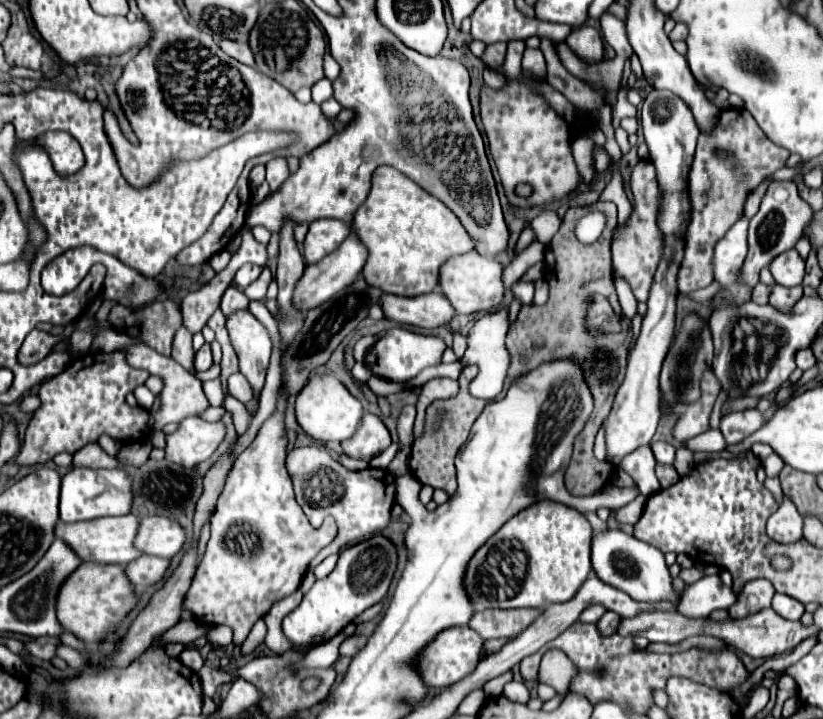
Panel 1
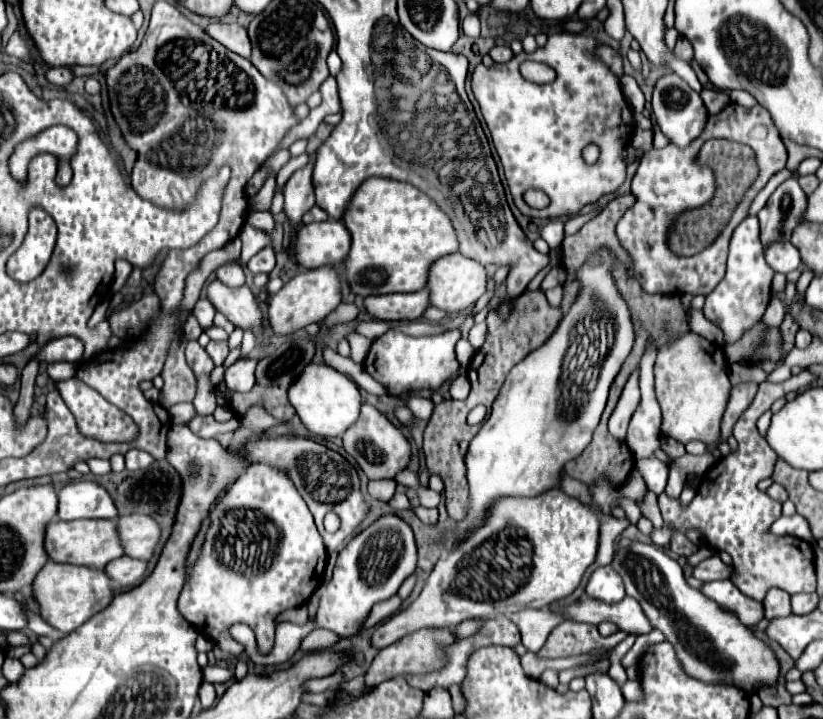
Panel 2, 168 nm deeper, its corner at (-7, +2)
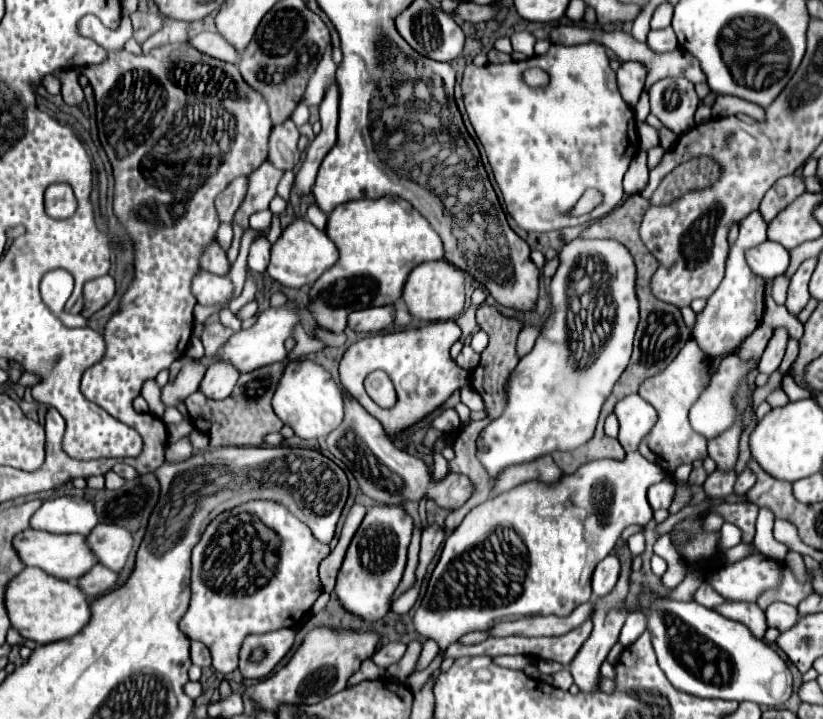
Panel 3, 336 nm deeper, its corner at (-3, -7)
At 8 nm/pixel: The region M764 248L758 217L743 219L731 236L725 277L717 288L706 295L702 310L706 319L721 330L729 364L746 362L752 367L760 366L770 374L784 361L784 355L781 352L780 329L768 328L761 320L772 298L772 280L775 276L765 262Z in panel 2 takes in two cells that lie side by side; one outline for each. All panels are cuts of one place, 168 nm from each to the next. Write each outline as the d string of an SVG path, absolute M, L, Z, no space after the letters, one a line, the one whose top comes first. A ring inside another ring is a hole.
M748 216L735 228L731 236L723 280L709 295L706 295L703 313L709 322L721 330L724 345L738 339L761 320L772 298L772 280L775 272L765 262L764 246L760 239L758 217Z
M758 320L757 324L754 324L749 331L744 332L744 335L736 343L724 345L725 356L729 364L746 362L752 367L760 366L767 374L770 374L784 361L781 343L780 329L768 328L766 324L762 323L762 320Z

